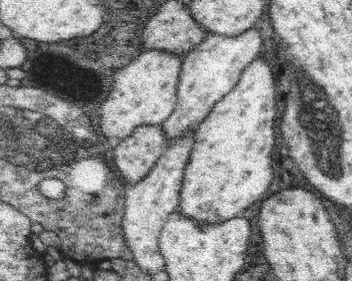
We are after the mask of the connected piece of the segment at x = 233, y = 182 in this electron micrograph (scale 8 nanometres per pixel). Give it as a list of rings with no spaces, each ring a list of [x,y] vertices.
[[[258,53],[241,70],[233,88],[224,94],[212,111],[194,131],[194,143],[188,165],[184,169],[184,185],[180,190],[178,210],[197,221],[220,222],[220,217],[232,217],[234,213],[252,205],[272,183],[272,149],[276,139],[276,77],[266,61],[264,53]]]

